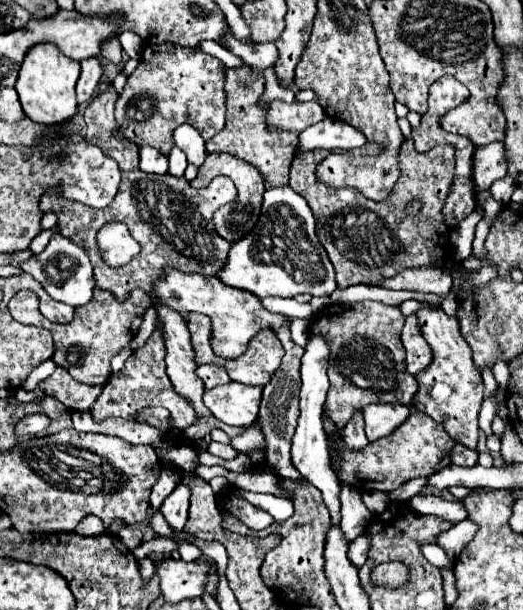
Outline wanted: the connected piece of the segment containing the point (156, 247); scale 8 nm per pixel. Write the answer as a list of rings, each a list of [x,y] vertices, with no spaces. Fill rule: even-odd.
[[[109,82],[107,90],[101,92],[97,98],[93,98],[85,108],[85,122],[87,122],[85,140],[89,144],[99,146],[107,156],[117,160],[121,170],[121,184],[115,200],[107,208],[97,210],[81,202],[67,200],[57,190],[49,188],[49,192],[45,192],[39,202],[41,212],[57,214],[57,224],[55,224],[57,232],[69,238],[71,242],[75,242],[77,246],[83,244],[83,250],[87,250],[91,258],[97,286],[109,290],[119,300],[127,298],[127,294],[131,294],[131,290],[135,288],[141,288],[143,292],[153,296],[153,290],[157,282],[163,278],[167,268],[175,268],[187,274],[197,272],[203,276],[217,276],[217,272],[223,268],[223,262],[227,262],[231,242],[215,234],[213,214],[215,210],[219,210],[219,206],[225,206],[227,202],[233,202],[237,198],[235,184],[231,182],[231,178],[217,176],[211,180],[207,188],[195,190],[183,176],[177,178],[167,174],[165,178],[157,174],[143,174],[143,170],[139,170],[139,146],[127,142],[127,138],[123,138],[117,132],[117,122],[113,118],[115,100],[117,100],[117,92]],[[113,220],[125,222],[131,230],[131,236],[143,248],[137,258],[133,258],[127,266],[121,268],[107,266],[101,260],[99,248],[95,244],[95,234],[99,232],[99,228],[105,222],[113,222]]]

